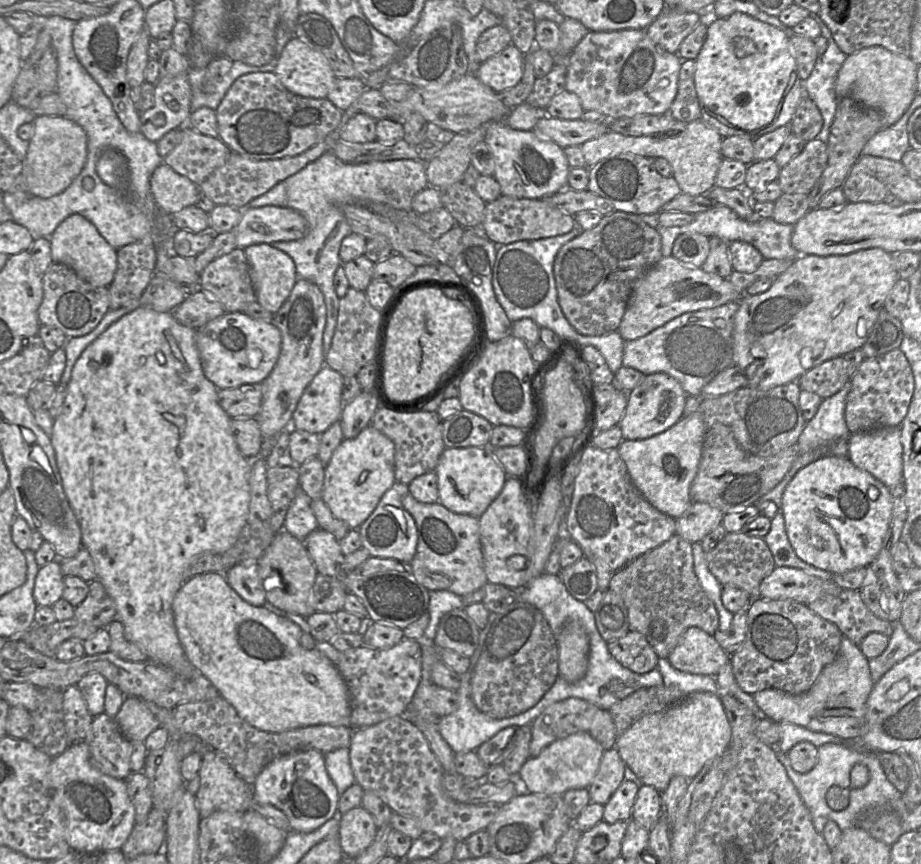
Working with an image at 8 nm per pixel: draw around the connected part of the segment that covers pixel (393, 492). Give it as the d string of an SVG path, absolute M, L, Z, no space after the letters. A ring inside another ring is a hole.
M395 481L358 528L362 548L367 549L372 557L394 559L407 565L413 560L418 542L417 527L411 514L402 505L402 498L408 493L408 484Z

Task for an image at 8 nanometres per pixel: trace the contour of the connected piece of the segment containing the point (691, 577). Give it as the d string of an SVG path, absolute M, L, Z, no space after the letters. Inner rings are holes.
M674 534L666 542L638 556L611 575L609 589L623 600L628 611L630 630L643 634L659 658L667 659L681 635L690 627L700 628L712 636L718 629L717 609L694 572L691 544Z

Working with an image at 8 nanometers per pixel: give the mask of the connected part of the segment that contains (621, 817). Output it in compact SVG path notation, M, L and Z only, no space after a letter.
M624 779L610 799L604 804L603 820L608 823L628 822L631 819L639 786Z

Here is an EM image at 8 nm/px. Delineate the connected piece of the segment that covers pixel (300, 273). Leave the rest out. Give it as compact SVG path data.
M326 152L315 161L306 165L302 170L285 180L287 192L287 207L299 212L308 222L307 235L296 241L278 241L271 245L286 253L294 262L296 274L299 279L308 280L314 283L322 292L326 305L326 324L323 332L323 353L324 364L325 356L330 349L332 337L334 335L339 300L334 288L334 274L342 264L339 258L340 245L342 240L352 233L351 228L341 211L341 206L346 204L360 203L385 203L394 208L411 211L413 197L428 187L426 177L426 163L408 159L376 161L362 164L348 164L338 159L333 152Z

